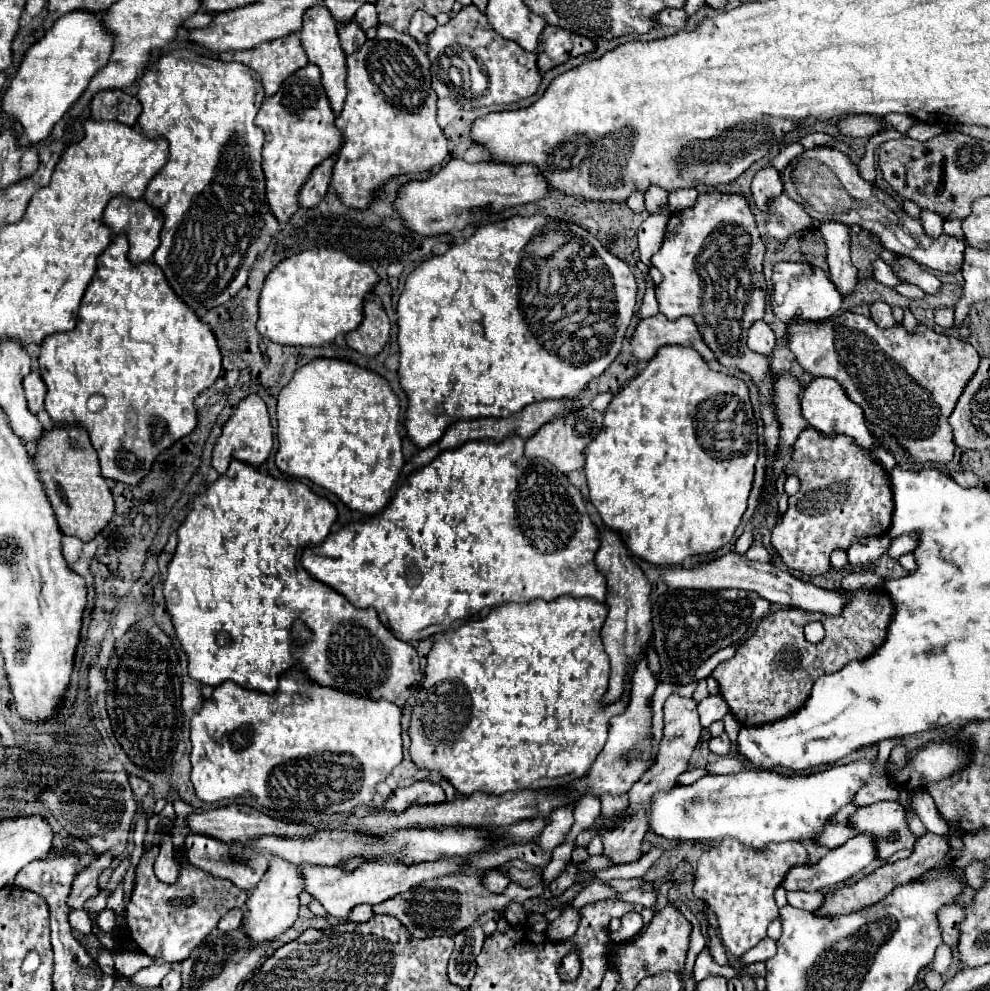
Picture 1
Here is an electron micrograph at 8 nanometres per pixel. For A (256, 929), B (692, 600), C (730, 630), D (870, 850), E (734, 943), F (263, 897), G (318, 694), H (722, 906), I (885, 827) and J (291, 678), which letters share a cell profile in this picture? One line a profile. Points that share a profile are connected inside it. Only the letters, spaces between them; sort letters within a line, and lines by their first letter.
A F
B C
D
E H
G J
I

